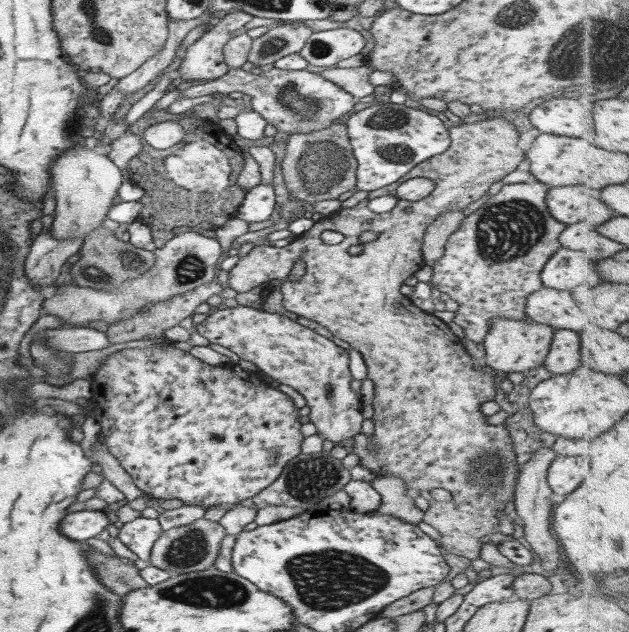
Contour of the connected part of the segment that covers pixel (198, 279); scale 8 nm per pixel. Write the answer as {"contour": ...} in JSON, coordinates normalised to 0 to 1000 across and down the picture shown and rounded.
{"contour":[[[289,367],[270,377],[261,389],[243,399],[246,415],[221,440],[196,448],[188,457],[175,460],[119,453],[95,453],[76,459],[67,478],[67,491],[73,497],[86,497],[100,505],[103,516],[134,516],[151,506],[162,506],[170,517],[191,505],[210,502],[219,492],[248,476],[275,472],[312,453],[335,446],[343,435],[345,415],[353,392],[340,377],[321,373],[315,367]]]}

